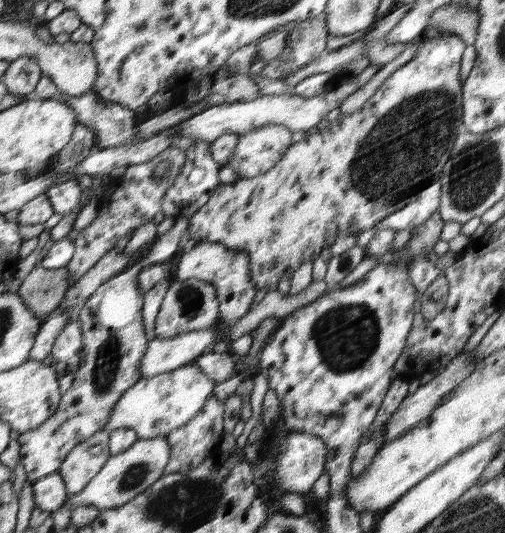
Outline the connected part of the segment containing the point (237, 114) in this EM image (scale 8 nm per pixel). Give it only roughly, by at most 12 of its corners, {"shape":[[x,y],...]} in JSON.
{"shape":[[380,69],[314,98],[266,95],[206,108],[178,137],[214,142],[282,125],[304,131],[358,91]]}

